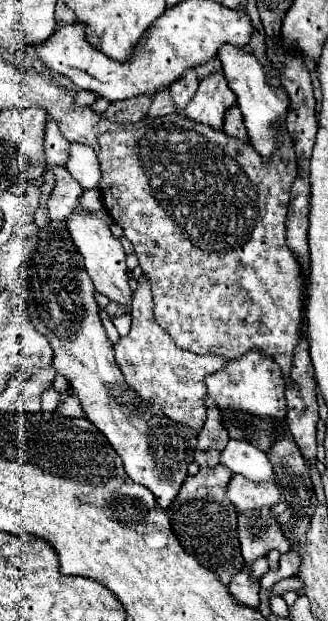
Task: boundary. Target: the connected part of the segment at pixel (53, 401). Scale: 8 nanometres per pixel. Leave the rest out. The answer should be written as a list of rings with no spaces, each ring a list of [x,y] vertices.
[[[49,389],[41,395],[41,407],[43,411],[55,411],[59,405],[59,393],[55,389]]]

